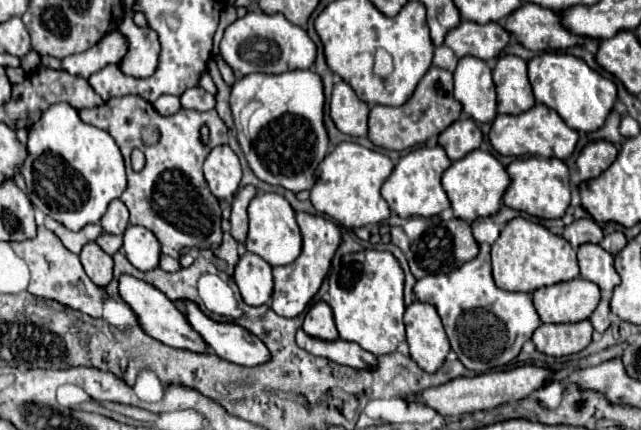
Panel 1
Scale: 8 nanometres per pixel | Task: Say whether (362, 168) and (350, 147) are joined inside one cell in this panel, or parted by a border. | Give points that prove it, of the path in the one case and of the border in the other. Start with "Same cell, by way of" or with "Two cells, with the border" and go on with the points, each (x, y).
Same cell, by way of (350, 161)

